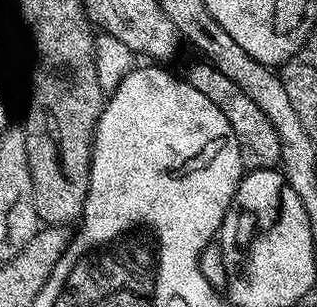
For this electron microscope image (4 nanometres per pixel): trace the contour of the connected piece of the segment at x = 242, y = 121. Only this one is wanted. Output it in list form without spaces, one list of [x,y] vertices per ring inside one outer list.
[[[206,61],[198,62],[185,72],[187,83],[193,85],[193,89],[205,93],[205,97],[209,97],[209,101],[213,101],[213,105],[217,105],[217,109],[225,113],[225,121],[233,125],[233,133],[237,137],[244,168],[247,171],[269,171],[278,168],[281,141],[277,137],[277,129],[273,129],[273,121],[265,117],[261,105],[257,105],[257,101],[253,101],[253,97],[249,97],[245,89],[241,89],[241,85],[229,81],[229,77],[225,77],[225,73],[218,71],[213,64]]]

